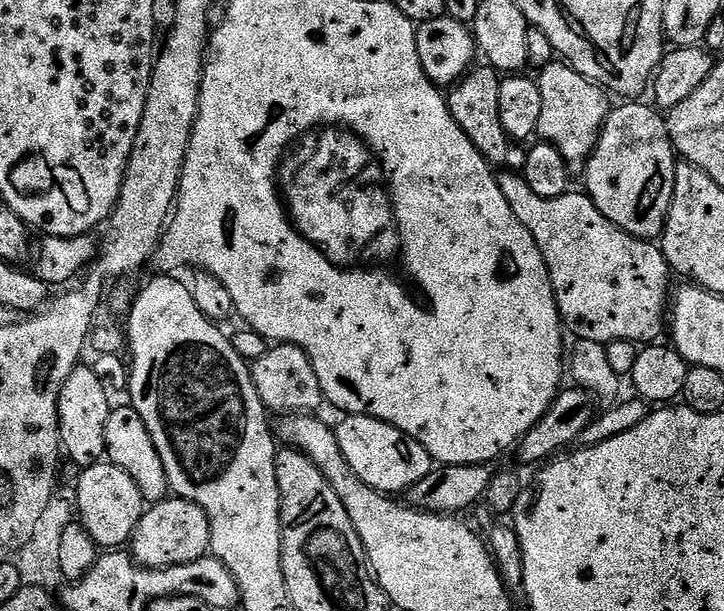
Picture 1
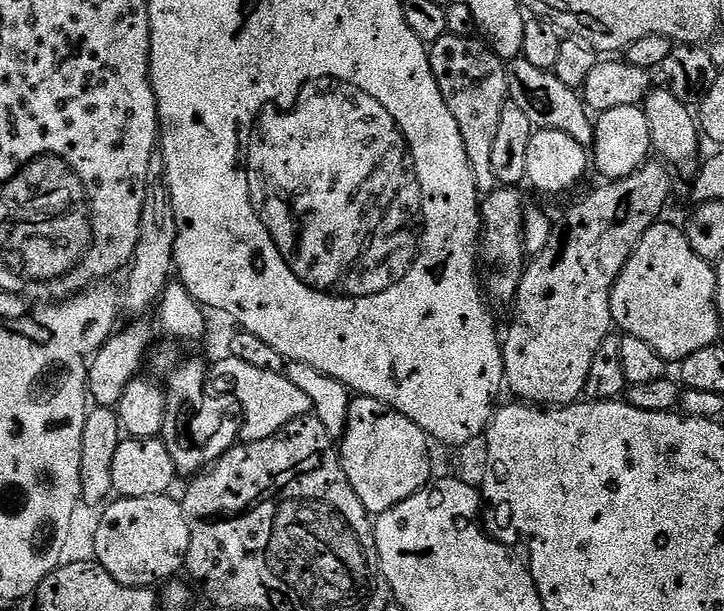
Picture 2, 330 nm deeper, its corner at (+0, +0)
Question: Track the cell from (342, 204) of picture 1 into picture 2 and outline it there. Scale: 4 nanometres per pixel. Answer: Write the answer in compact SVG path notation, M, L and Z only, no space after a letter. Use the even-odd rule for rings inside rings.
M334 77L322 78L321 80L311 80L306 87L301 88L294 97L293 106L289 112L272 112L276 110L265 110L260 113L258 123L254 128L254 135L251 137L250 143L246 148L246 171L248 174L248 189L250 190L250 198L252 205L256 208L256 214L260 221L268 228L268 232L274 238L274 242L278 246L278 250L282 254L282 258L290 266L290 270L294 270L294 274L300 279L303 284L309 284L312 288L317 288L320 292L335 294L338 296L373 296L374 294L382 294L386 290L390 290L390 286L394 286L402 278L406 278L406 274L410 270L410 266L416 260L418 251L418 213L420 212L420 187L418 186L418 178L416 177L416 168L412 164L412 154L408 150L408 143L402 134L402 130L394 122L394 118L390 118L390 110L386 110L386 106L382 106L382 102L378 102L378 98L370 98L370 94L366 94L366 90L362 90L353 84L343 84L341 80L336 80Z

